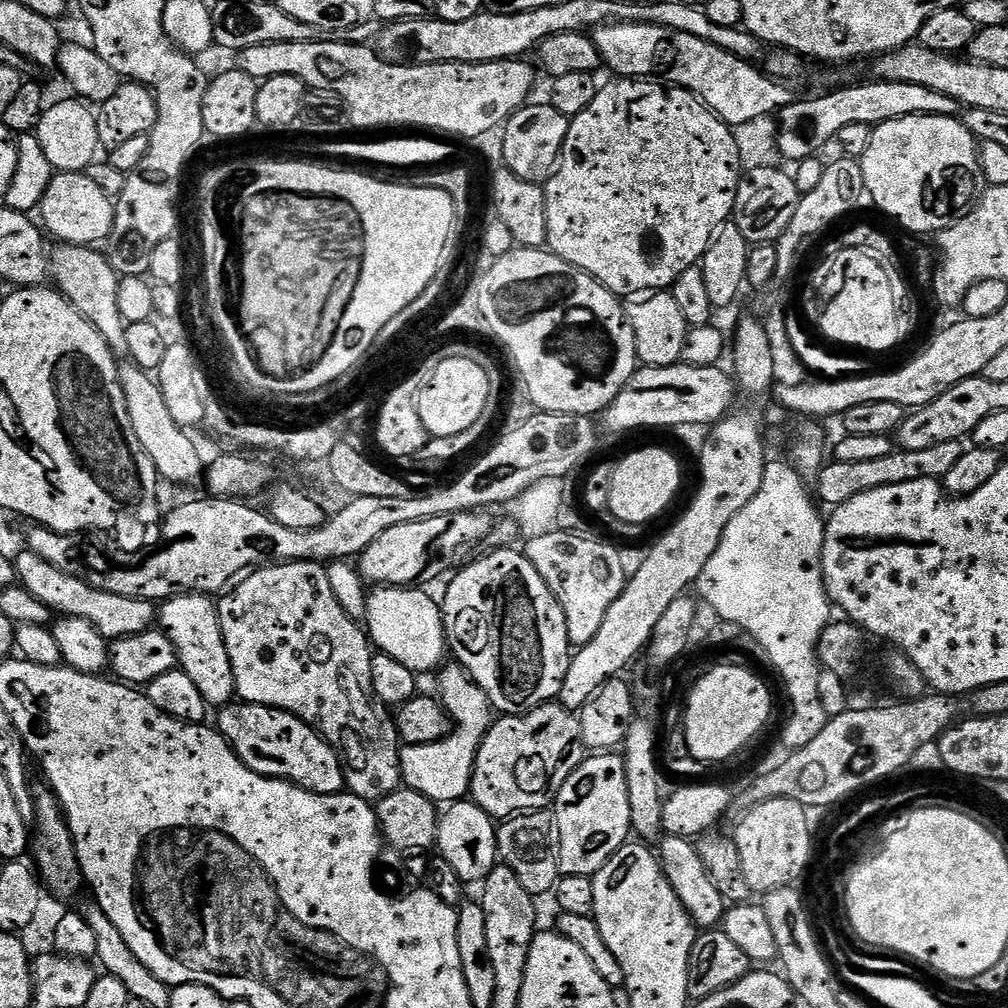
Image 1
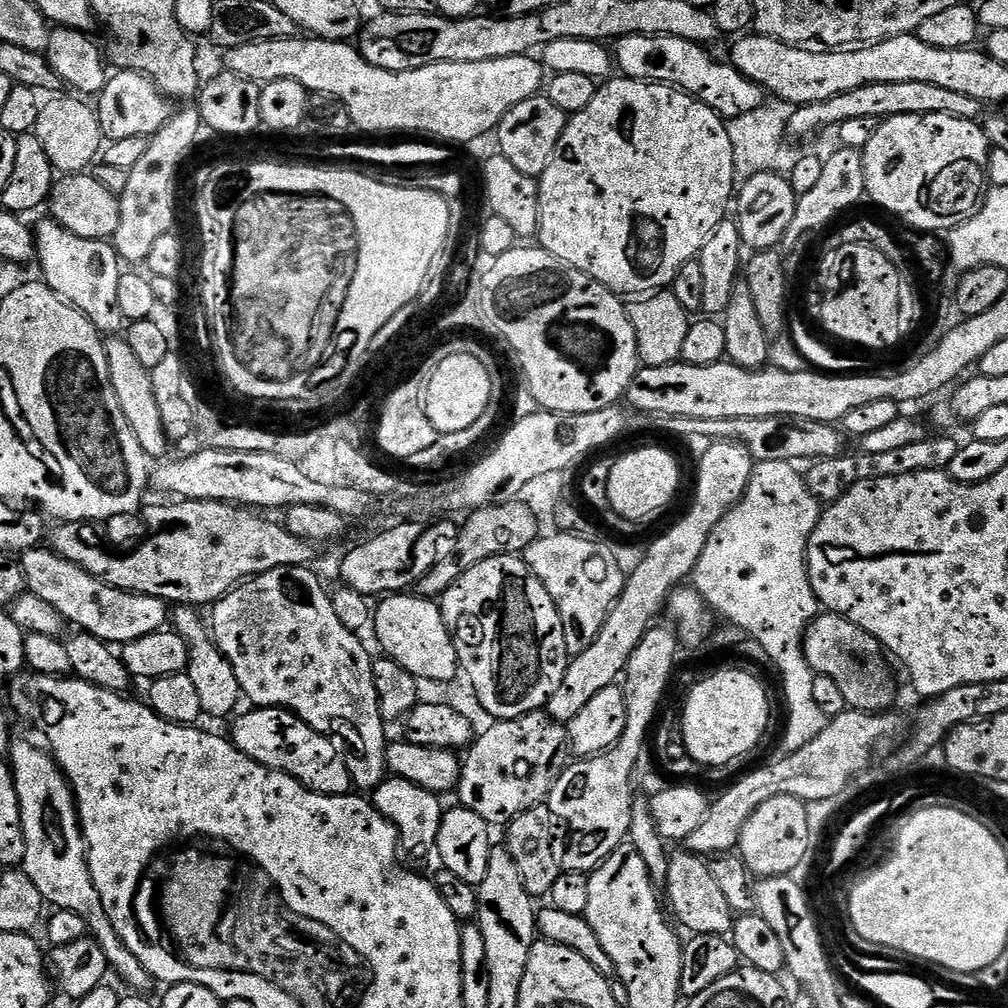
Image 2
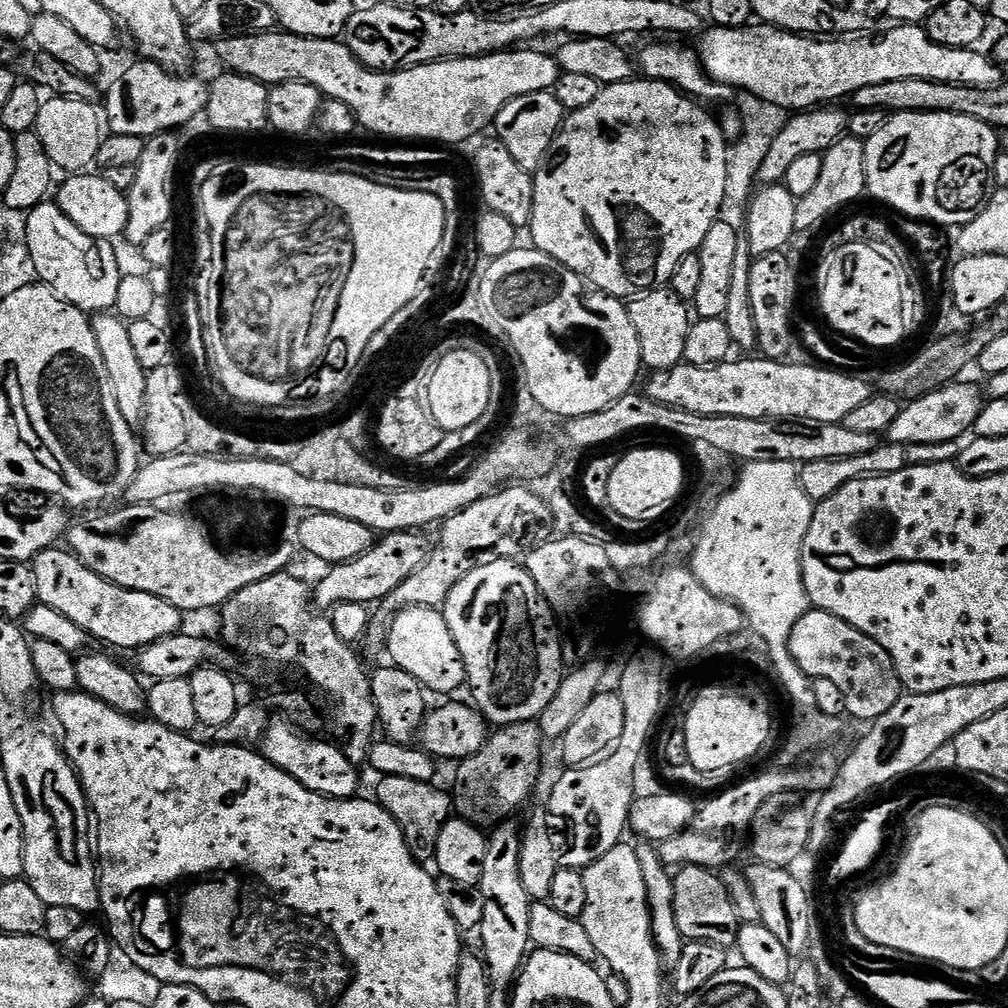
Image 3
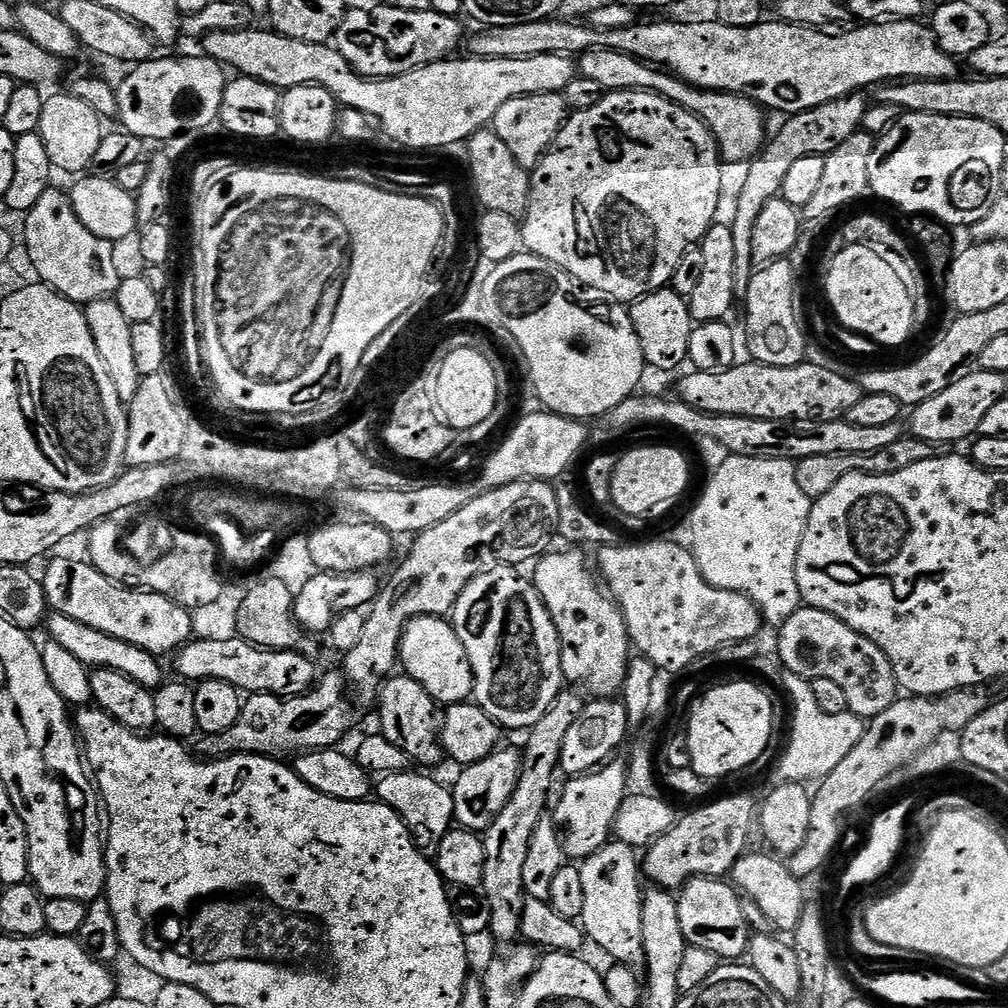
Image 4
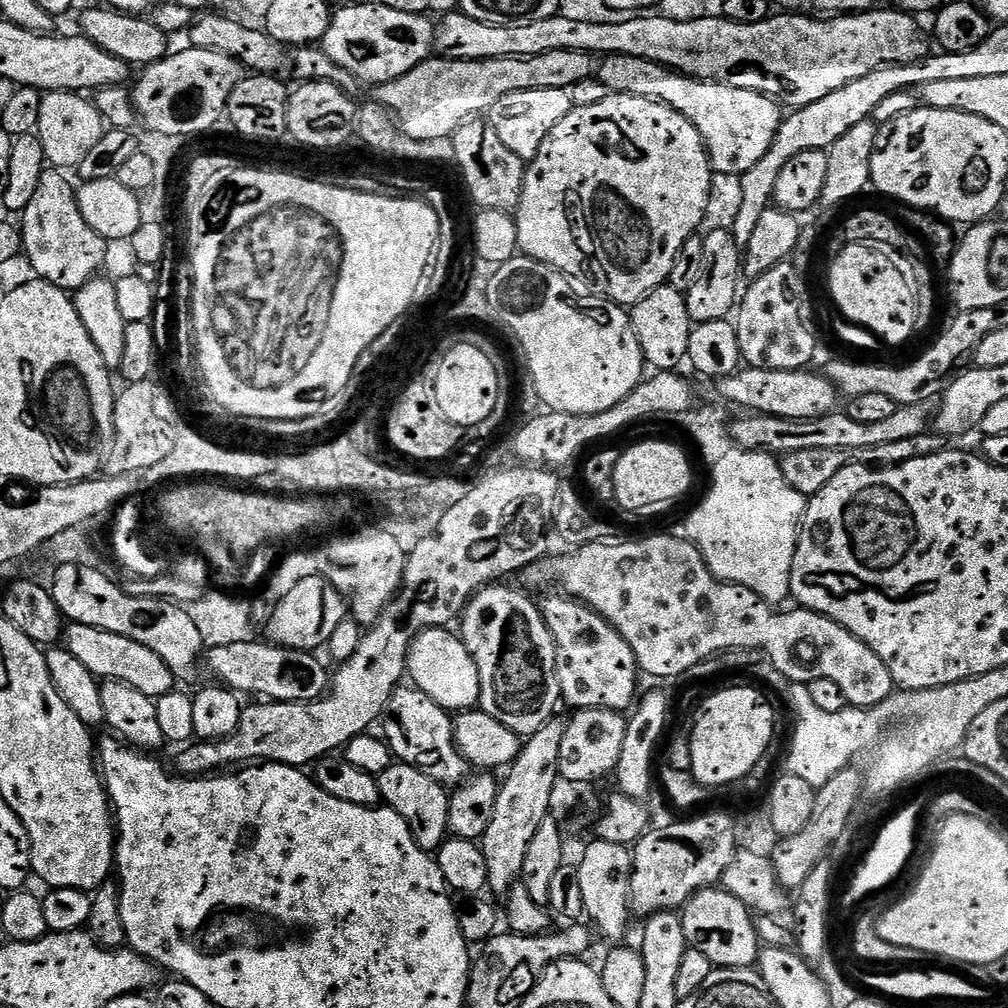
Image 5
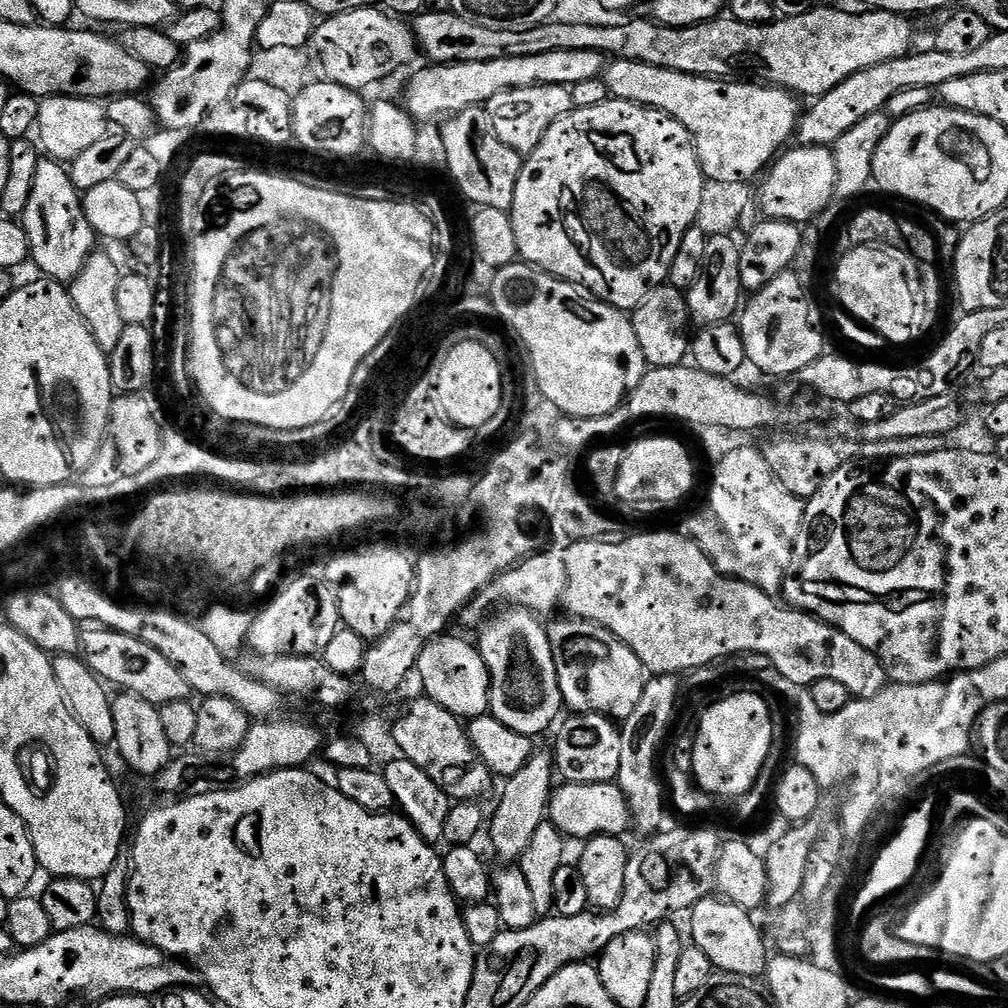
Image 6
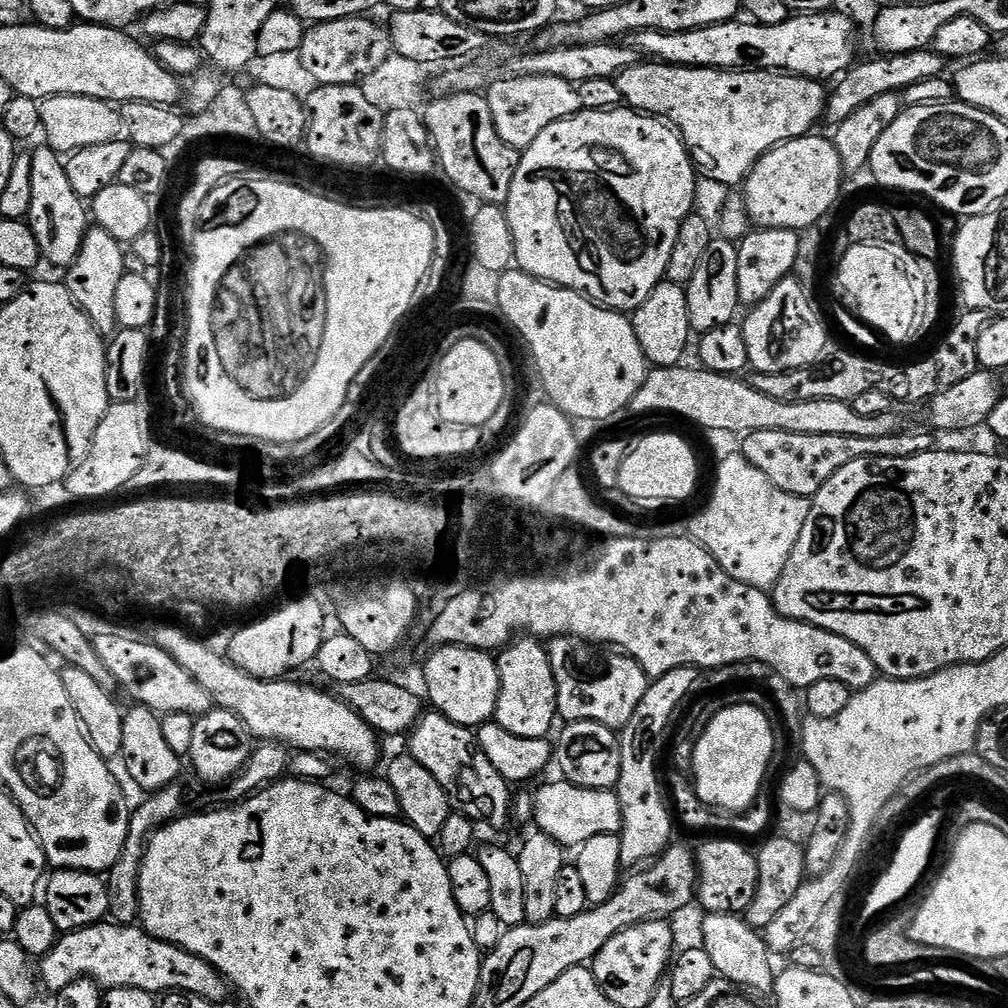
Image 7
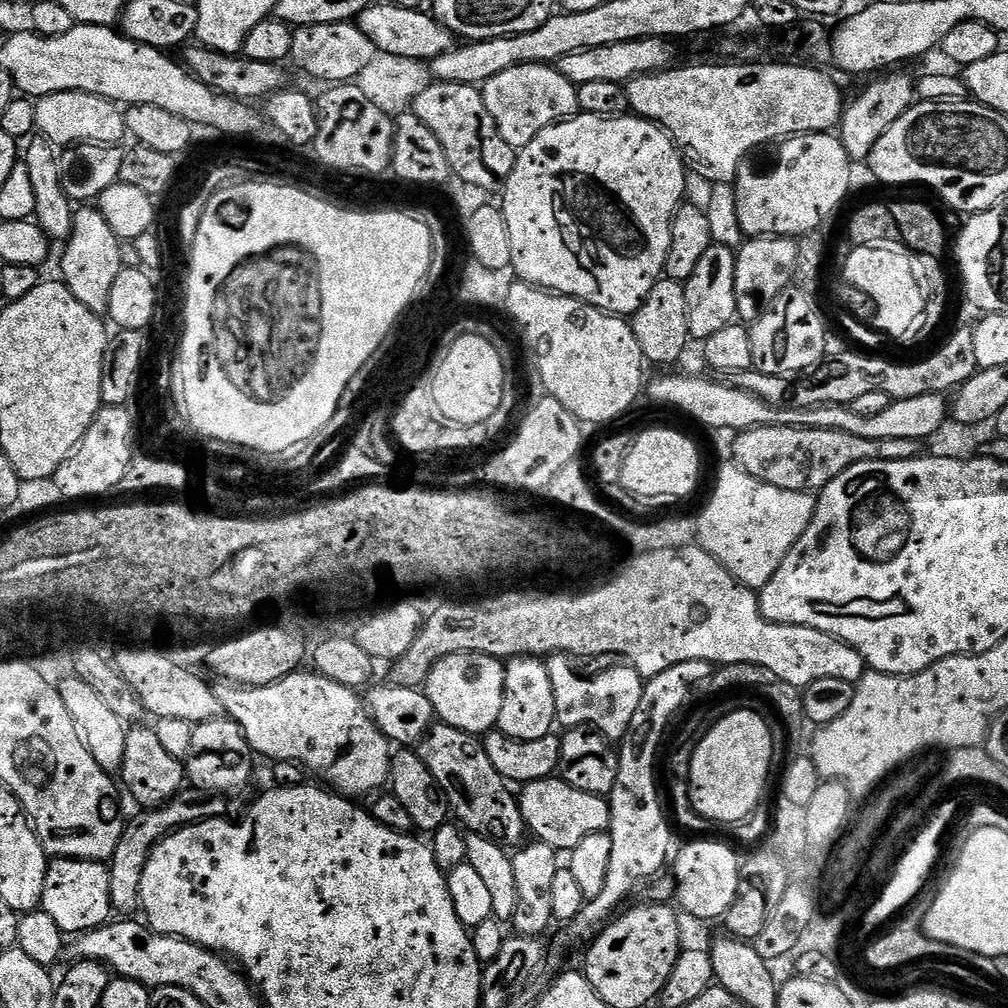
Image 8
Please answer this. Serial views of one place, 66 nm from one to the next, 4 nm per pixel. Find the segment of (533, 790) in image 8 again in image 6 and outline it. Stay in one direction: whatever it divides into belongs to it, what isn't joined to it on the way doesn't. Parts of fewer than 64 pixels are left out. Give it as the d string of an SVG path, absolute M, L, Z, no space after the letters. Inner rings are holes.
M561 783L553 791L548 802L550 822L565 838L572 836L579 842L587 842L593 836L623 837L624 831L634 824L634 817L628 809L626 798L622 794L619 783L610 784L570 784Z

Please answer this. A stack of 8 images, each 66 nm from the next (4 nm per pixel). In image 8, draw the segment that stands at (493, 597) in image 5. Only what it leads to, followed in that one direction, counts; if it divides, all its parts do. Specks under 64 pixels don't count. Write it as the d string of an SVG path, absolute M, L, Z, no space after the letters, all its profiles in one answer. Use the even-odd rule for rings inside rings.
M514 656L504 664L504 697L502 714L498 714L496 728L510 738L533 740L553 735L557 727L554 706L554 686L550 682L548 665L534 656Z

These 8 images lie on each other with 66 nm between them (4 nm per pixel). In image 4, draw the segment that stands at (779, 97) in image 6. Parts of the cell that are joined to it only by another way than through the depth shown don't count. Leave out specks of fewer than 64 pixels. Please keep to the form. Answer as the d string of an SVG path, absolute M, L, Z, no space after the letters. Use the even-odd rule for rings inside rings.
M589 48L579 57L578 72L579 75L586 78L594 78L594 82L598 82L598 86L602 86L608 92L627 92L629 90L658 92L667 100L672 100L676 104L681 104L683 108L695 112L707 124L712 135L716 137L725 161L748 160L755 157L766 143L766 135L764 136L766 116L765 120L763 116L765 113L747 96L731 92L701 90L667 71L657 70L651 63L609 48Z

